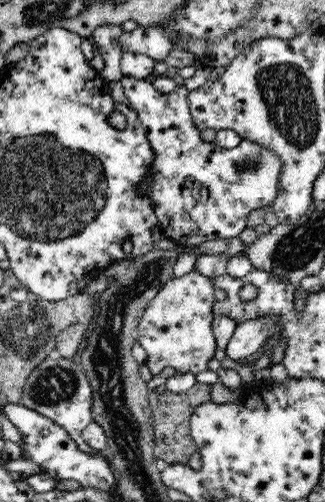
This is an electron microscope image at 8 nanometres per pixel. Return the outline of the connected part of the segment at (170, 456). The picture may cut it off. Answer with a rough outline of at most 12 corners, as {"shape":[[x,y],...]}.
{"shape":[[211,384],[187,392],[148,390],[154,456],[186,466],[198,450],[190,418]]}

